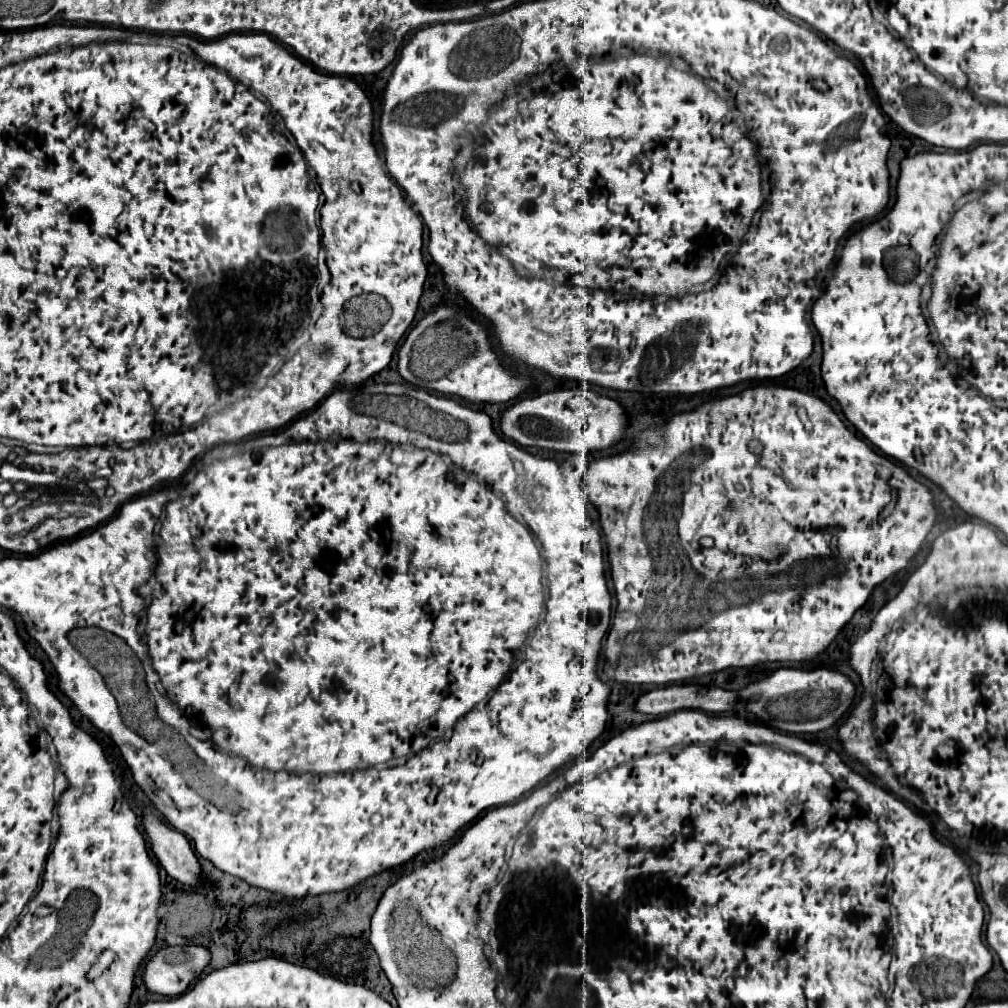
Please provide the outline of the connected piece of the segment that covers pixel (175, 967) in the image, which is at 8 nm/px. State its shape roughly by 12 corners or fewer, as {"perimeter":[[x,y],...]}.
{"perimeter":[[203,946],[157,950],[143,968],[149,992],[181,996],[211,954]]}

